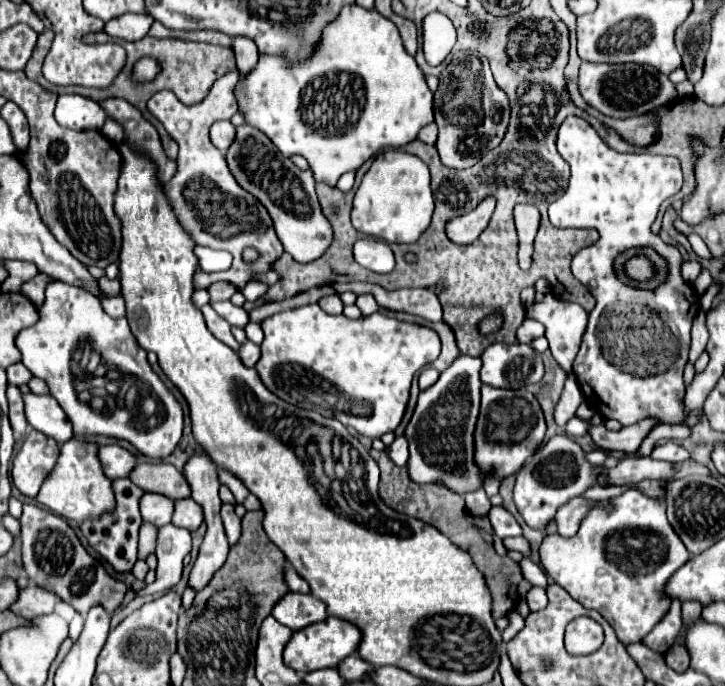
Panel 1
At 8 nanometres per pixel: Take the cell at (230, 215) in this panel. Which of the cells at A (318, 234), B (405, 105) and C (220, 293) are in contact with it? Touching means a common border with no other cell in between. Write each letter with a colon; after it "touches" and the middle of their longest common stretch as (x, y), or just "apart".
A: touches (243, 187)
B: touches (235, 96)
C: touches (224, 281)

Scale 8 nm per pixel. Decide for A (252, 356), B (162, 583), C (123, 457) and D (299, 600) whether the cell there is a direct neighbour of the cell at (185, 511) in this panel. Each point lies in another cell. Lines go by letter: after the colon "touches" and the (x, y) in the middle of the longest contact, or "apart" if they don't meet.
A: apart
B: touches (181, 526)
C: apart
D: apart

